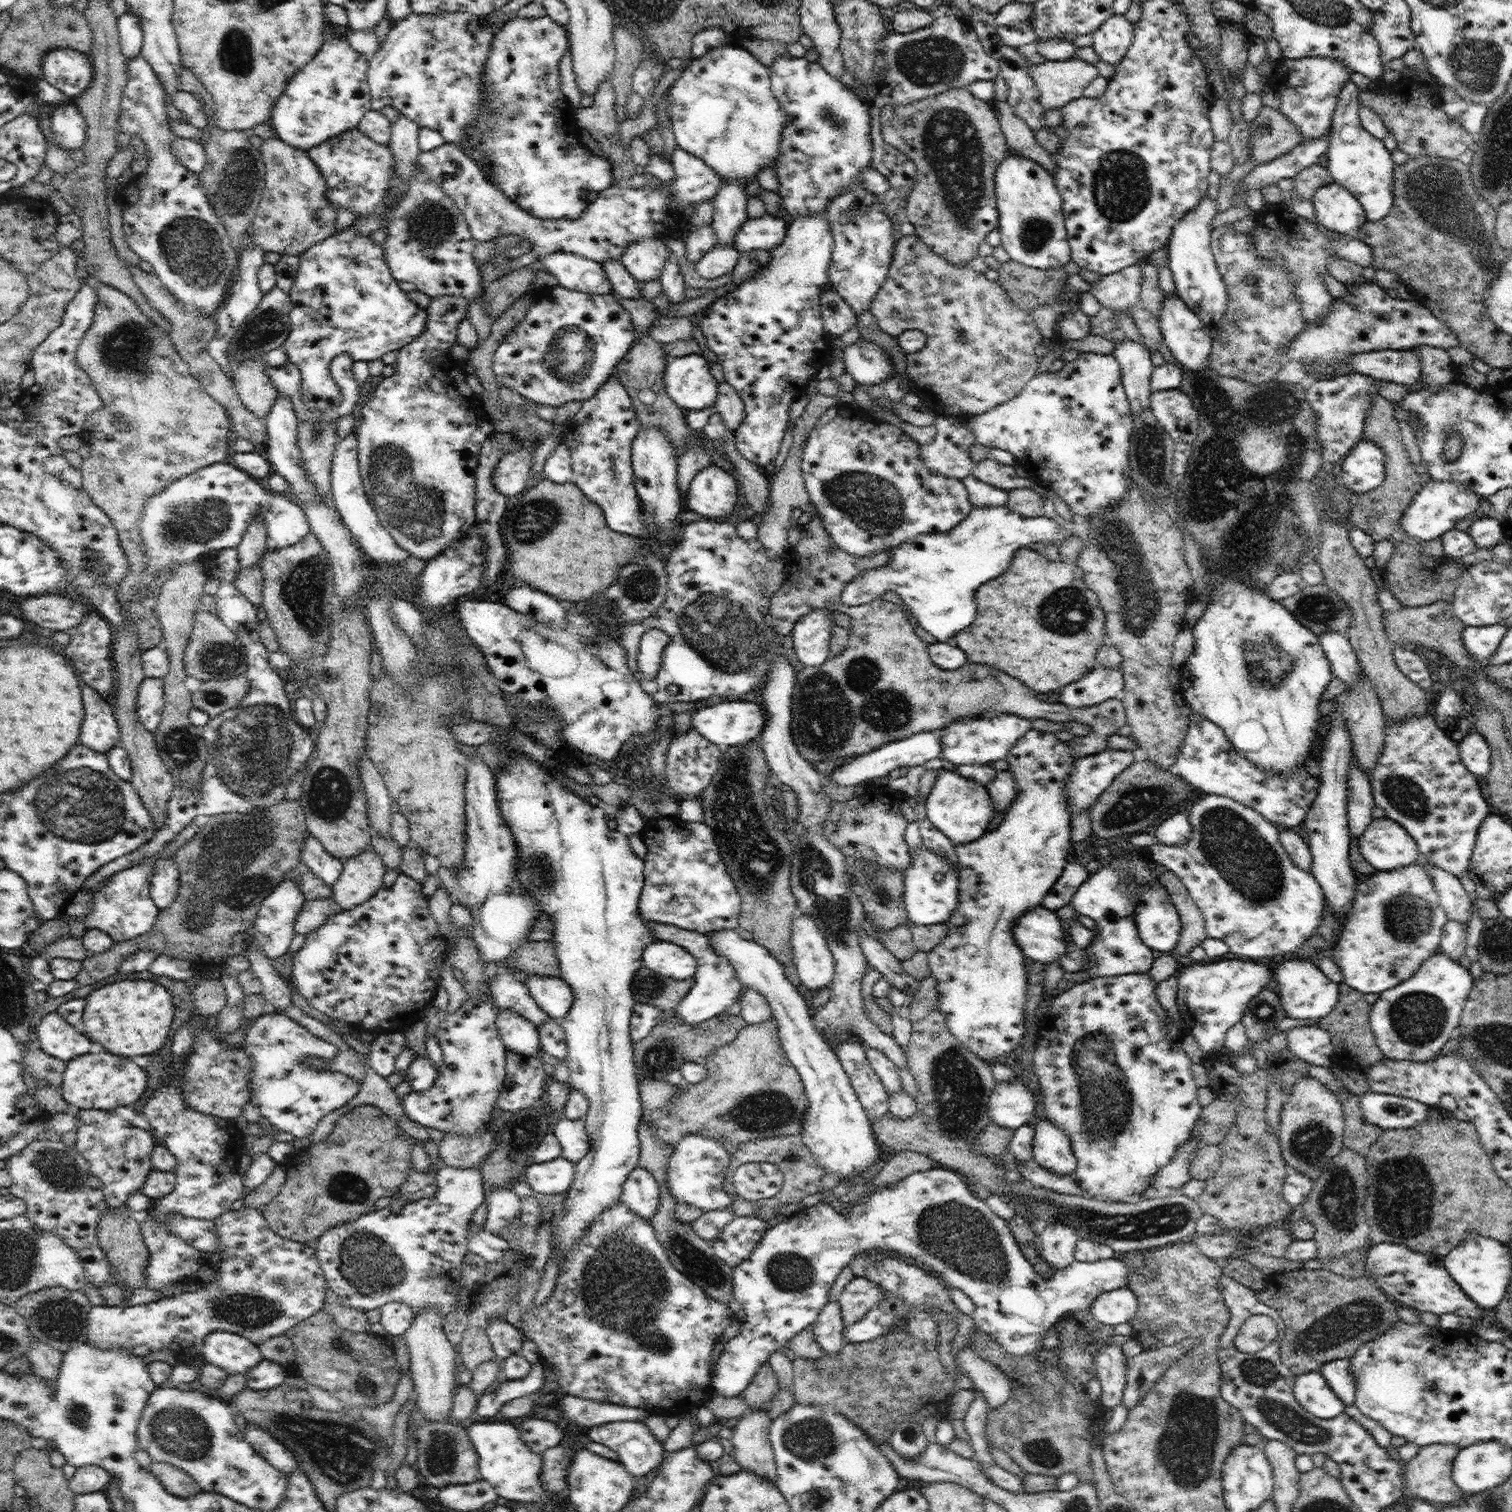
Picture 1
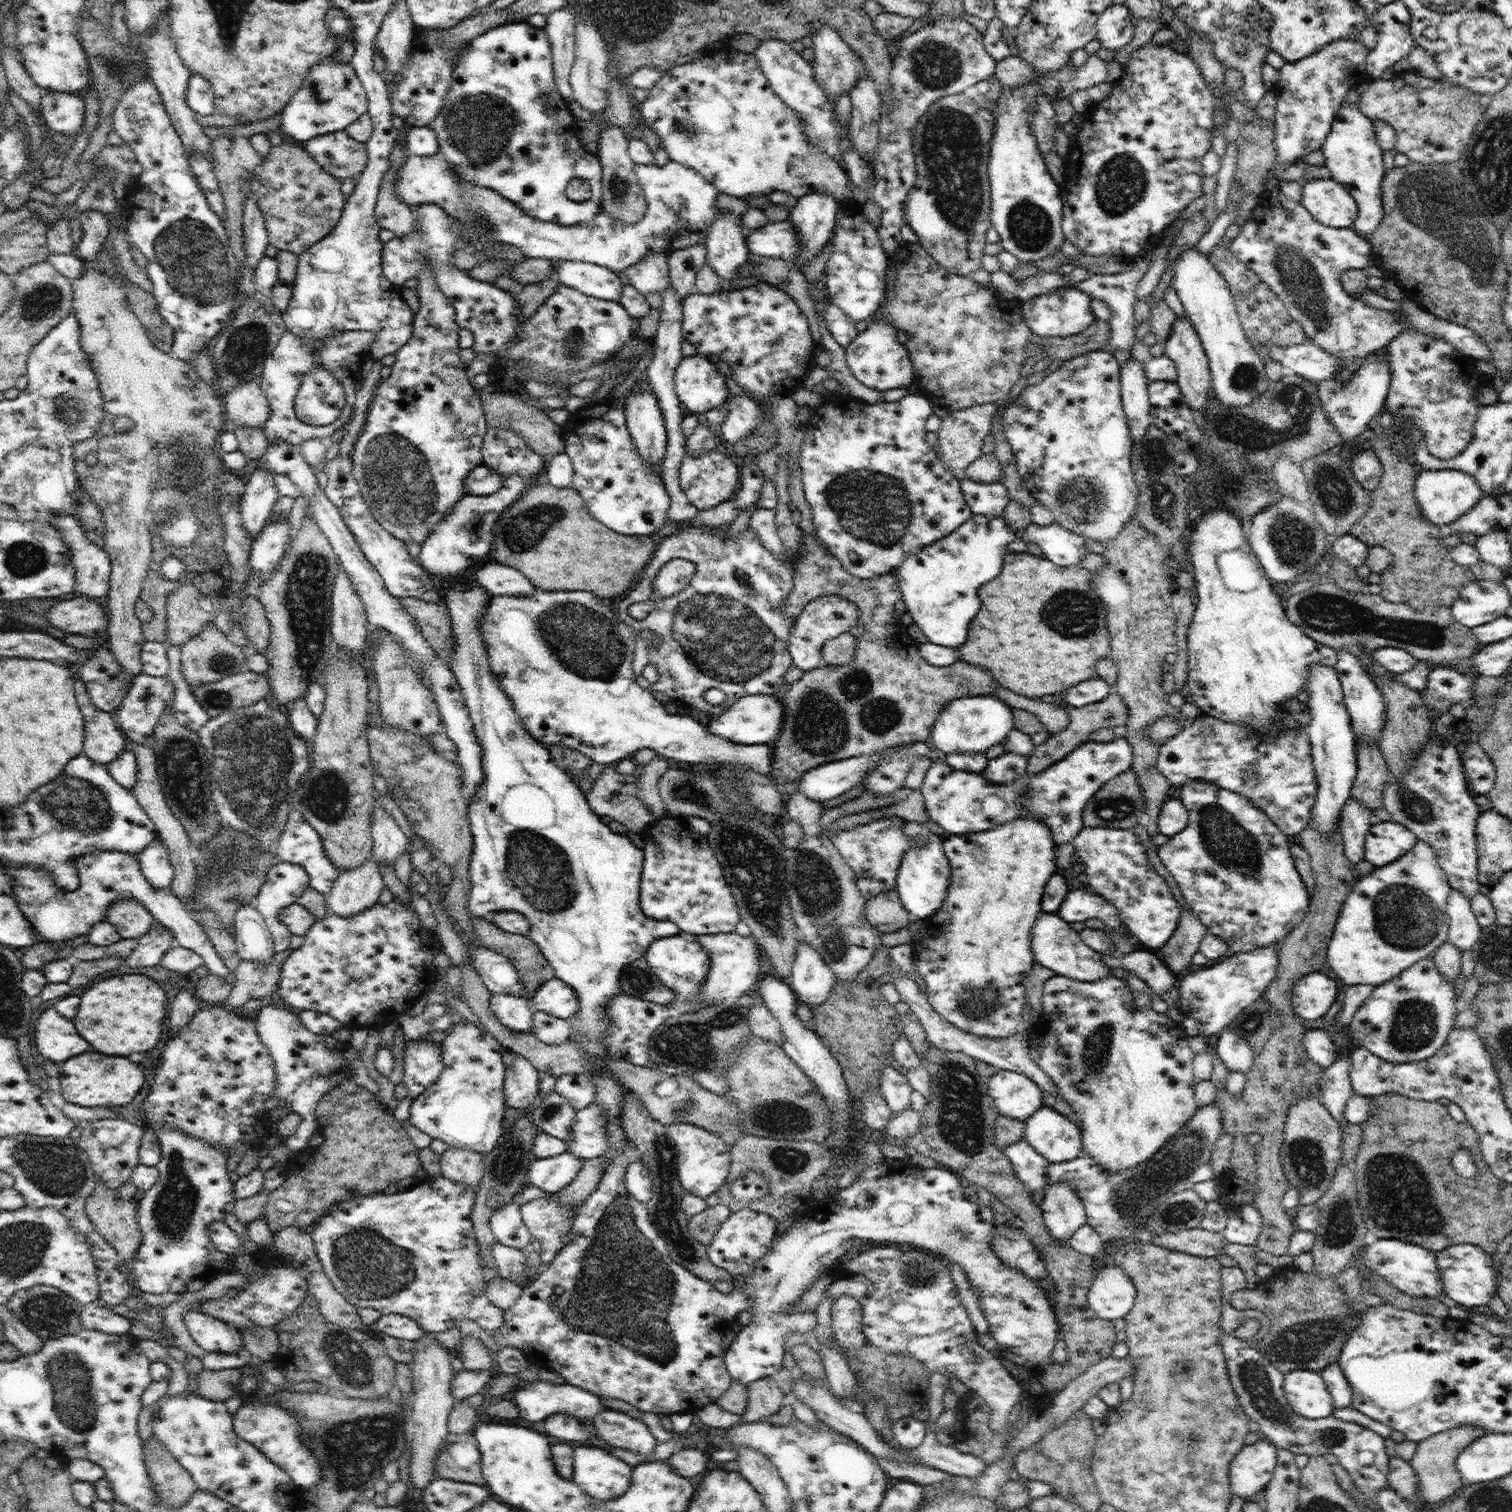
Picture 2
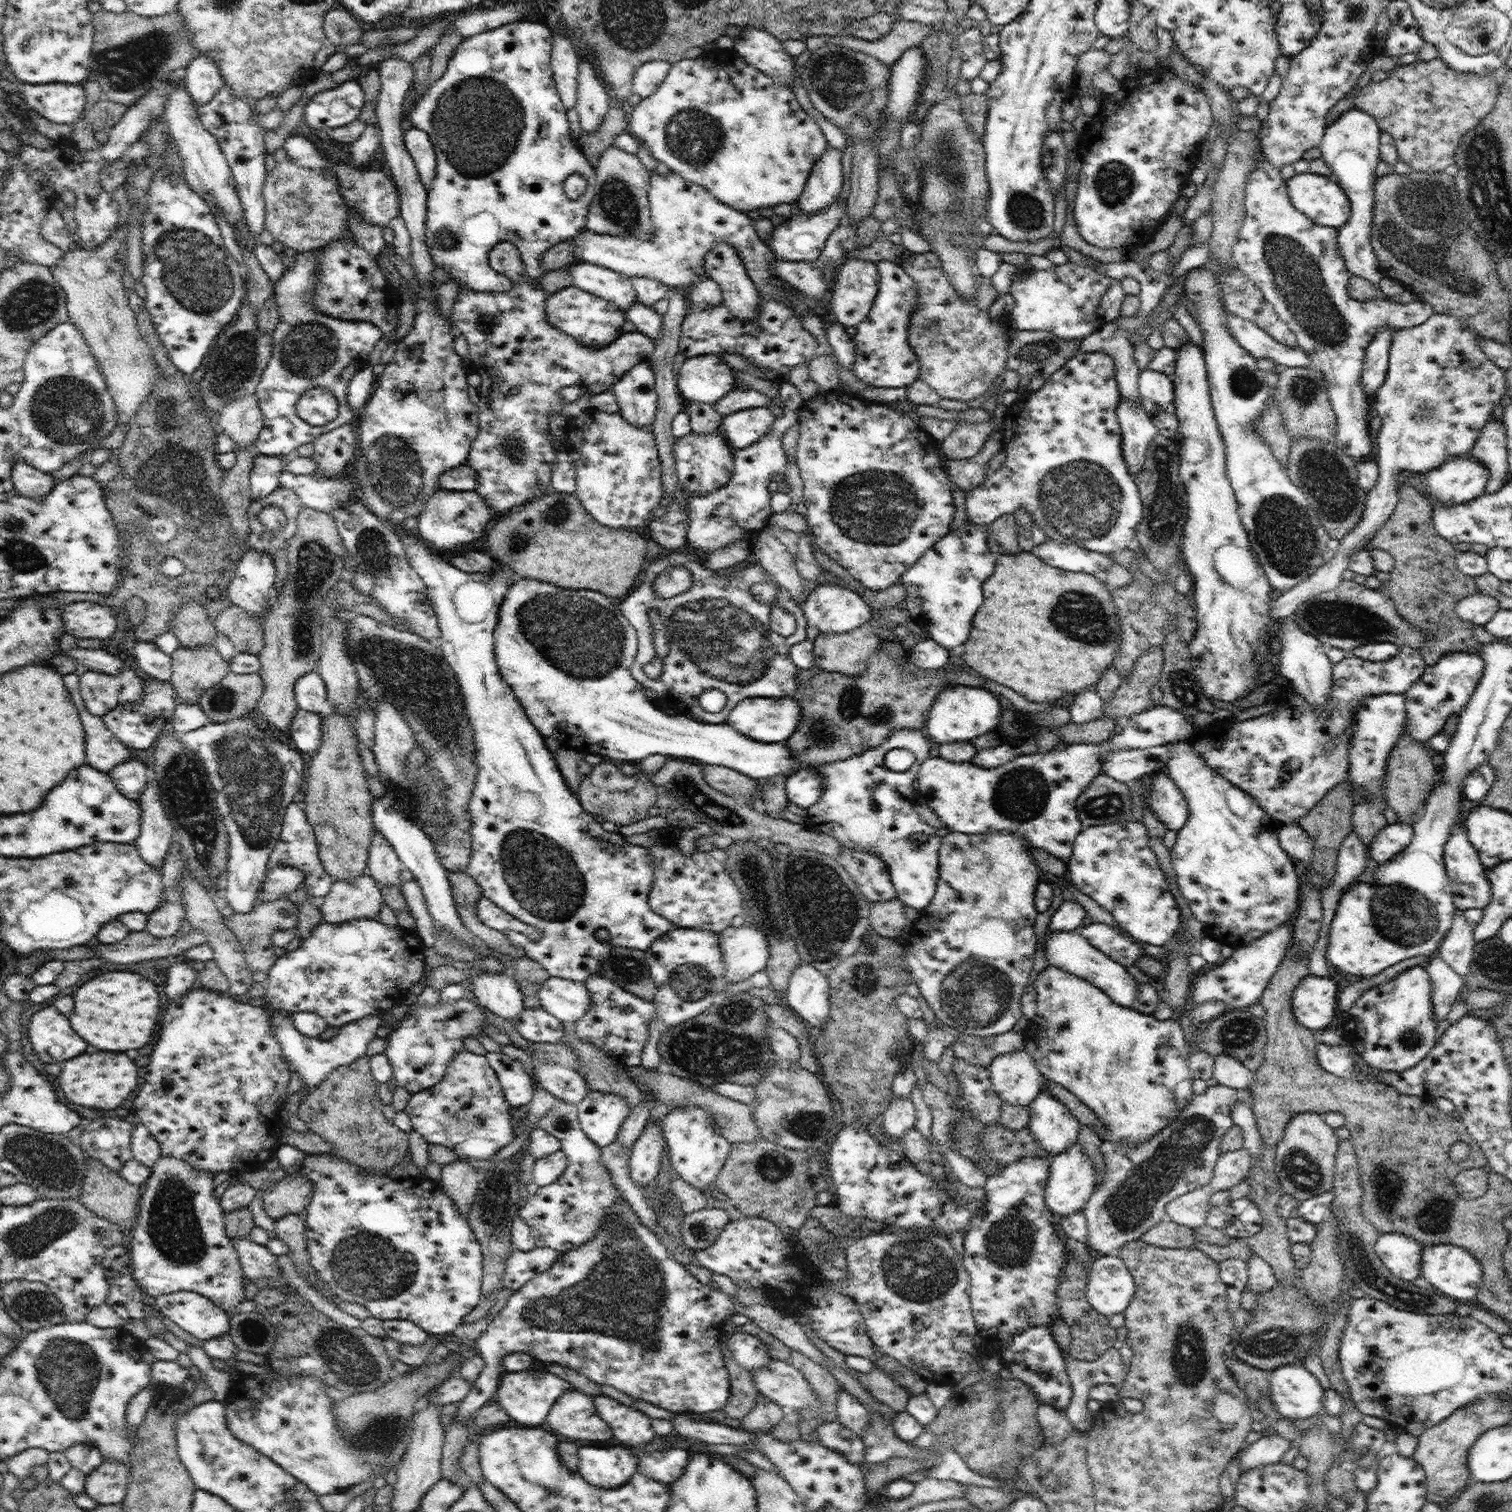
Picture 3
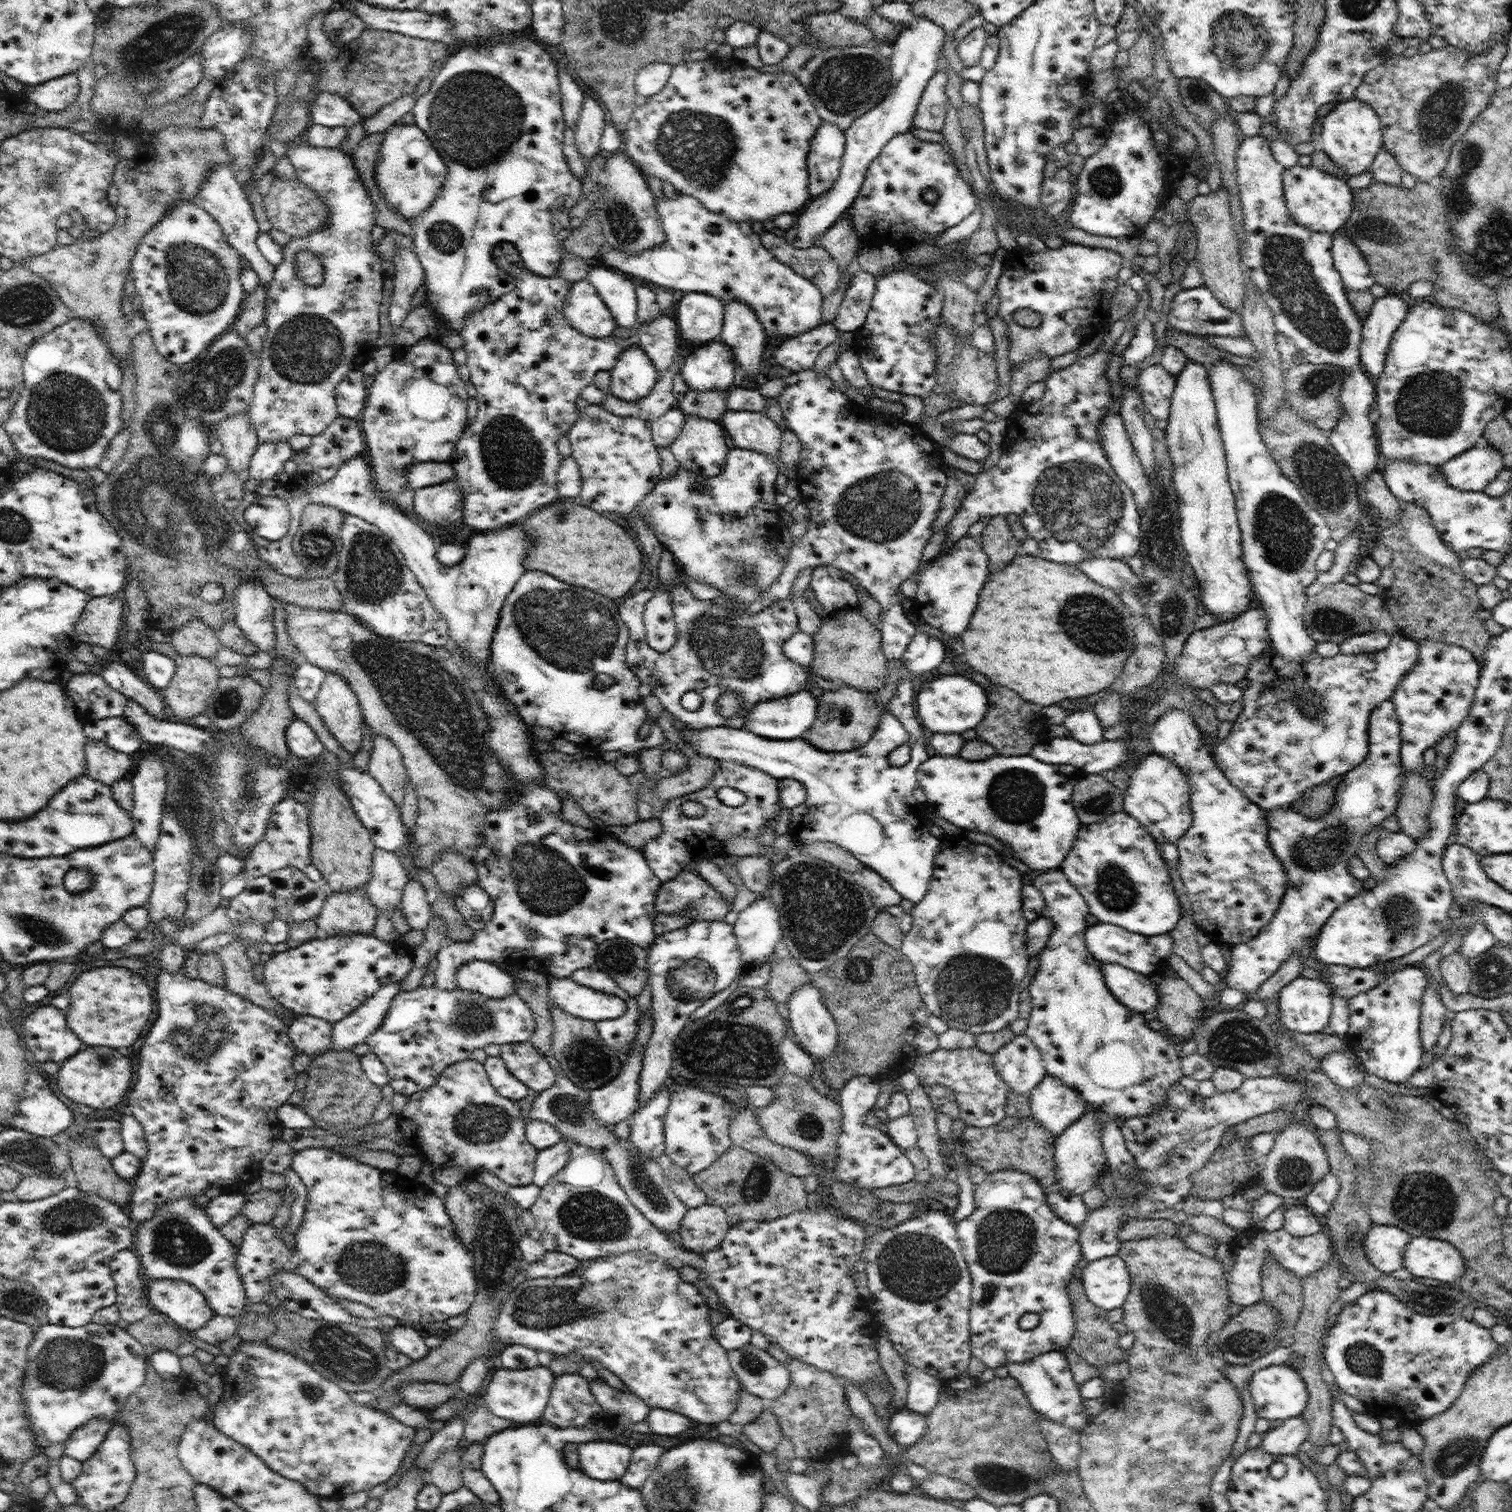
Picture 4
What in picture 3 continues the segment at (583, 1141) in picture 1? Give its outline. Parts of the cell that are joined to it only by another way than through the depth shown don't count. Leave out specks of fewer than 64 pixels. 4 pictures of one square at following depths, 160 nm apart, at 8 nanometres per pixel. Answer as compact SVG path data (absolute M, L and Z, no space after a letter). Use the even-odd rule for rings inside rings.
M589 1091L581 1104L577 1104L579 1125L586 1133L586 1136L600 1148L608 1146L617 1140L621 1124L625 1121L630 1112L628 1101L625 1096L614 1094L613 1092Z

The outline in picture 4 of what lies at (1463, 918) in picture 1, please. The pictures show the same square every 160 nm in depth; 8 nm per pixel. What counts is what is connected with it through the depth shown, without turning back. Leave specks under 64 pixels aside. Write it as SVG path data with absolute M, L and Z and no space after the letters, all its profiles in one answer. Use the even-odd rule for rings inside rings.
M1452 952L1440 961L1443 979L1451 993L1455 995L1469 993L1472 971L1469 960L1460 952Z

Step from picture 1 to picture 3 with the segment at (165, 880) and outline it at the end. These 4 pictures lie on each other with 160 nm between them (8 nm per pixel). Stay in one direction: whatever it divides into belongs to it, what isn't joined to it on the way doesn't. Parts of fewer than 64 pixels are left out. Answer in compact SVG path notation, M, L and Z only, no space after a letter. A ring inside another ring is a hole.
M156 780L146 784L138 802L141 808L141 831L134 844L142 860L161 873L175 830L159 800Z

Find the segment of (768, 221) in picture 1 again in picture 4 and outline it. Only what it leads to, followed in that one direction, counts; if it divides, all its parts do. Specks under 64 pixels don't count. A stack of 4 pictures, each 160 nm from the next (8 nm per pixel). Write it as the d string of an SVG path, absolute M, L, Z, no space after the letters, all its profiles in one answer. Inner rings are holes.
M924 16L916 17L910 26L902 29L889 52L891 80L885 97L880 104L856 118L850 128L845 130L845 153L842 156L839 179L827 193L810 200L796 213L798 224L788 230L784 237L790 246L800 249L814 246L814 241L826 233L853 205L870 163L880 154L882 148L894 136L914 128L914 114L926 85L937 73L938 57L942 52L945 36L944 29L934 24L934 21L926 20Z

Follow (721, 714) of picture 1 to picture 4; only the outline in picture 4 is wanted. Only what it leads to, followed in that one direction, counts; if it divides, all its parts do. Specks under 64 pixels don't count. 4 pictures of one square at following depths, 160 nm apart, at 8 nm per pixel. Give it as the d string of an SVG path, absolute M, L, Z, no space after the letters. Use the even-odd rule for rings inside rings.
M802 689L790 696L765 700L758 703L746 716L746 724L742 728L758 736L773 740L793 740L802 737L814 724L818 716L818 699L808 690Z

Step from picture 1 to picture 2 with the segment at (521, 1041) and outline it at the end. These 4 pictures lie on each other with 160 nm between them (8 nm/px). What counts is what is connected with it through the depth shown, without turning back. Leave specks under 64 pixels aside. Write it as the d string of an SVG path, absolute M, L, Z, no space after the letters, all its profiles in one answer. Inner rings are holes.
M490 994L490 1008L496 1018L516 1032L531 1032L533 1013L528 1007L528 997Z

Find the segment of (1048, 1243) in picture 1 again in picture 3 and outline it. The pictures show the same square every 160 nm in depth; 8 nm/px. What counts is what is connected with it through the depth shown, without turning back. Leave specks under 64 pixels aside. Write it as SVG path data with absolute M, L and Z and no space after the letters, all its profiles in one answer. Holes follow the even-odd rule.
M1079 1143L1071 1146L1066 1152L1051 1156L1050 1174L1045 1189L1046 1207L1055 1219L1078 1211L1085 1211L1097 1183L1097 1173L1092 1161L1082 1151Z

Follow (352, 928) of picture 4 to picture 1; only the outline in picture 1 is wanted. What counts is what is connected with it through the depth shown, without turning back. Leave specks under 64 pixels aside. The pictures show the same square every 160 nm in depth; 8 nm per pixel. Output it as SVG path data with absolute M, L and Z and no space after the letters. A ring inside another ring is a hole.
M370 847L359 856L344 861L340 878L331 886L332 898L342 909L357 907L382 888L382 878L386 871L384 861Z

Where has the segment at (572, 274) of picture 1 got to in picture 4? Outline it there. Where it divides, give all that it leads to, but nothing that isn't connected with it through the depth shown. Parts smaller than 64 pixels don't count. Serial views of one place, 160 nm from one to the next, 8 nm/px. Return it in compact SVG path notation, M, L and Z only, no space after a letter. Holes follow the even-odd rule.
M593 263L586 279L590 281L592 287L596 289L600 298L603 299L604 304L616 319L618 327L630 328L637 326L637 284L635 280L611 268L598 267L595 263Z

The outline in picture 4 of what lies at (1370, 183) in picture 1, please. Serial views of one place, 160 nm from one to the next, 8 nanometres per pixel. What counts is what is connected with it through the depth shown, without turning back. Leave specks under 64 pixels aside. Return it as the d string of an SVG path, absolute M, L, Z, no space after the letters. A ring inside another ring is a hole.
M1355 96L1338 102L1322 119L1322 132L1318 136L1317 148L1322 149L1345 172L1346 180L1370 170L1382 147L1383 132L1379 116L1371 106ZM1338 229L1332 236L1334 242L1330 253L1334 267L1343 280L1344 290L1358 292L1369 289L1375 283L1375 278L1370 274L1370 268L1358 247L1342 234L1342 229Z

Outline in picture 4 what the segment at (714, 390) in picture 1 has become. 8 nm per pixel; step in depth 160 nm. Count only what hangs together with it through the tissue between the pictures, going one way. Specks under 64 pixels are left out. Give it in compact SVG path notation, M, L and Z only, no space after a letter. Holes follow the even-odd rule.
M712 339L705 344L694 347L694 351L684 360L680 367L680 375L690 389L700 391L720 390L727 392L734 387L735 356L732 349L721 339Z

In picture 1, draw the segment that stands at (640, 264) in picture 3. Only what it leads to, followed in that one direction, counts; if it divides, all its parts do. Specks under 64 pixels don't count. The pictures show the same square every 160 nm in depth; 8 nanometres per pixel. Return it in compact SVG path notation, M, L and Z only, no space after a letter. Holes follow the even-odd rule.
M444 143L438 148L429 151L421 151L418 155L418 170L424 173L431 181L442 185L444 192L453 198L456 206L464 215L470 234L477 242L496 240L502 236L520 236L526 238L530 242L530 252L534 251L538 254L537 263L544 260L546 256L554 254L554 252L568 252L568 254L576 254L584 256L598 264L602 262L612 262L612 260L621 260L624 256L626 248L630 242L638 242L638 240L668 240L668 238L682 238L684 229L692 230L689 220L683 218L681 210L689 204L695 207L704 200L713 199L721 187L721 176L709 167L704 160L694 156L686 149L680 148L678 145L669 159L675 177L667 182L661 181L661 186L643 186L636 190L628 185L613 184L606 190L598 192L597 198L589 202L587 209L577 219L546 219L545 221L528 214L522 210L518 204L510 200L495 184L486 179L485 172L480 168L472 157L469 157L459 146L455 144Z

